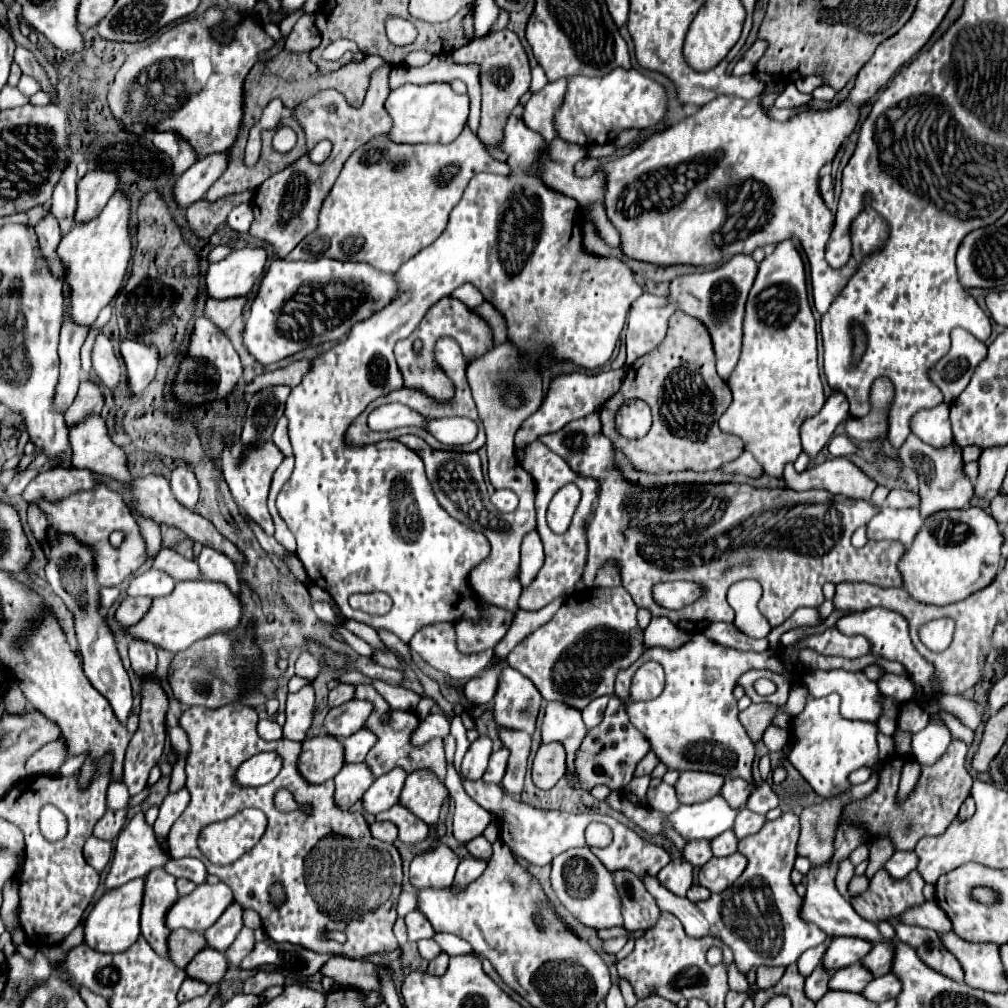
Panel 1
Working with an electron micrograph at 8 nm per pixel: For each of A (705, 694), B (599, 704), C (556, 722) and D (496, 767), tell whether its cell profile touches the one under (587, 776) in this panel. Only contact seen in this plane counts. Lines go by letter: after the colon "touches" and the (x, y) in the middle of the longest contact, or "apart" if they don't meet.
A: touches (631, 722)
B: touches (603, 714)
C: touches (575, 752)
D: apart

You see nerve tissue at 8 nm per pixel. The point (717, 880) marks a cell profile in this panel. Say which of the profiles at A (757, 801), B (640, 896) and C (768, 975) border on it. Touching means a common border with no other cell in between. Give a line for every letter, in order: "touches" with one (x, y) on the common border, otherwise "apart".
A: apart
B: apart
C: apart

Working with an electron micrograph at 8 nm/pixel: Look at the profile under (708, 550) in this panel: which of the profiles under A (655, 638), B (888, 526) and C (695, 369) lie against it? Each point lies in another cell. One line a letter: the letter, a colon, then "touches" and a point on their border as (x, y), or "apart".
A: touches (672, 622)
B: touches (889, 540)
C: touches (604, 434)

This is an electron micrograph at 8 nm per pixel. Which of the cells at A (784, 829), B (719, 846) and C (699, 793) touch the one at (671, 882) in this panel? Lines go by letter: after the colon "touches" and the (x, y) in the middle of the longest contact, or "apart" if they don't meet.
A: touches (669, 888)
B: apart
C: apart

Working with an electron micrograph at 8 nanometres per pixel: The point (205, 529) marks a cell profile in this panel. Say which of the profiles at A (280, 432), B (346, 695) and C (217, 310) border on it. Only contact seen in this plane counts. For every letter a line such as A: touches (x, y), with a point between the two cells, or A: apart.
A: apart
B: apart
C: apart

